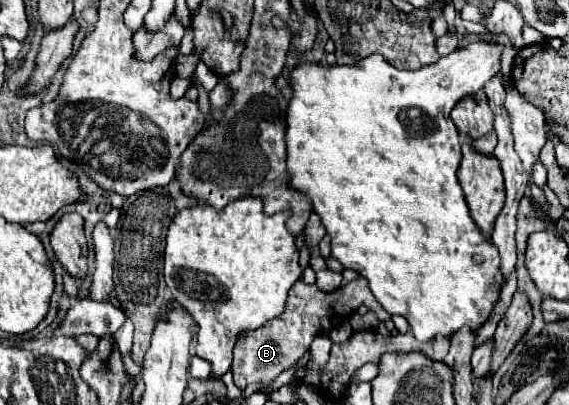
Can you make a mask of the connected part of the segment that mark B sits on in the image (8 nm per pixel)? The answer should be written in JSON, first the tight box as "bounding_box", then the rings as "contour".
{"bounding_box":[233,277,391,389],"contour":[[[357,277],[349,285],[339,287],[331,293],[321,291],[317,285],[307,285],[301,279],[295,281],[293,287],[289,289],[289,295],[285,301],[285,311],[279,317],[271,319],[267,325],[259,327],[257,331],[247,333],[243,339],[237,341],[237,345],[233,349],[235,385],[239,389],[245,389],[251,383],[269,387],[277,379],[279,373],[293,369],[299,363],[299,359],[307,353],[315,335],[331,333],[331,329],[337,329],[339,325],[343,325],[363,303],[367,307],[375,307],[375,315],[381,321],[391,319],[391,315],[375,301],[375,297],[371,297],[371,289],[369,289],[367,281],[363,281],[363,277]]]}

